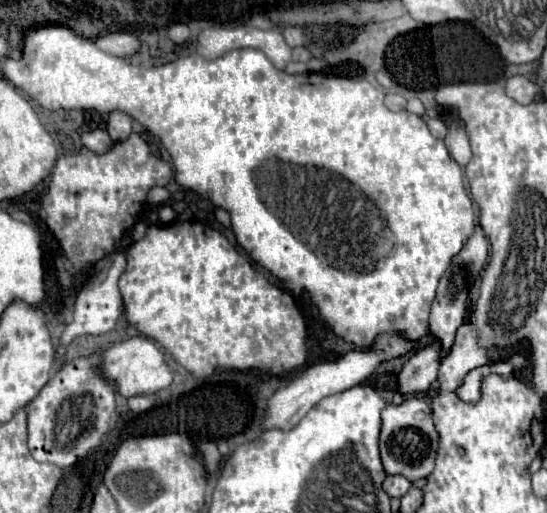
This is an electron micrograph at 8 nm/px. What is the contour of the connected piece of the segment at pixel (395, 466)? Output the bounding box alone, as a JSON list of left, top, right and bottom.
[381,398,437,480]

